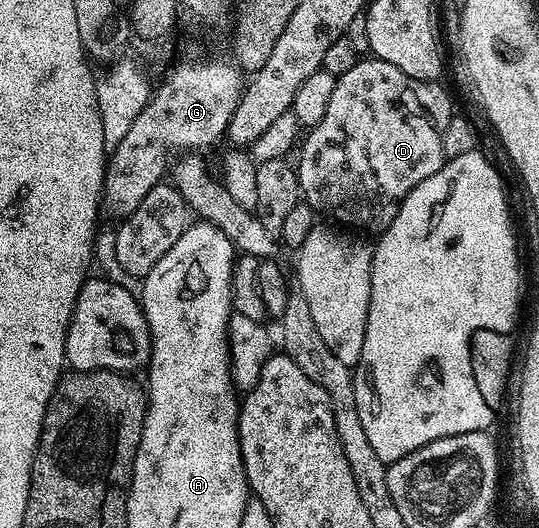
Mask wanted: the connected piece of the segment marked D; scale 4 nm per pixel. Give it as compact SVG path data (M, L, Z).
M364 57L357 58L354 69L350 69L348 72L336 76L334 93L330 97L330 106L327 107L322 121L318 121L318 125L314 125L307 134L303 136L302 142L298 147L298 152L300 151L300 163L297 162L295 168L296 176L300 182L300 194L303 202L309 203L321 216L329 215L330 218L337 219L337 221L332 220L337 224L349 223L350 226L361 227L364 231L382 233L394 221L394 217L400 208L400 202L402 202L415 187L422 185L422 181L426 181L426 177L438 173L438 169L444 167L446 160L444 150L442 149L441 128L438 124L441 121L451 119L454 111L453 108L448 108L452 103L452 99L448 96L446 88L439 87L441 85L439 82L406 77L406 73L402 73L402 69L394 69L394 65L390 65L390 61L382 61L375 57L367 58L368 59L364 59Z

